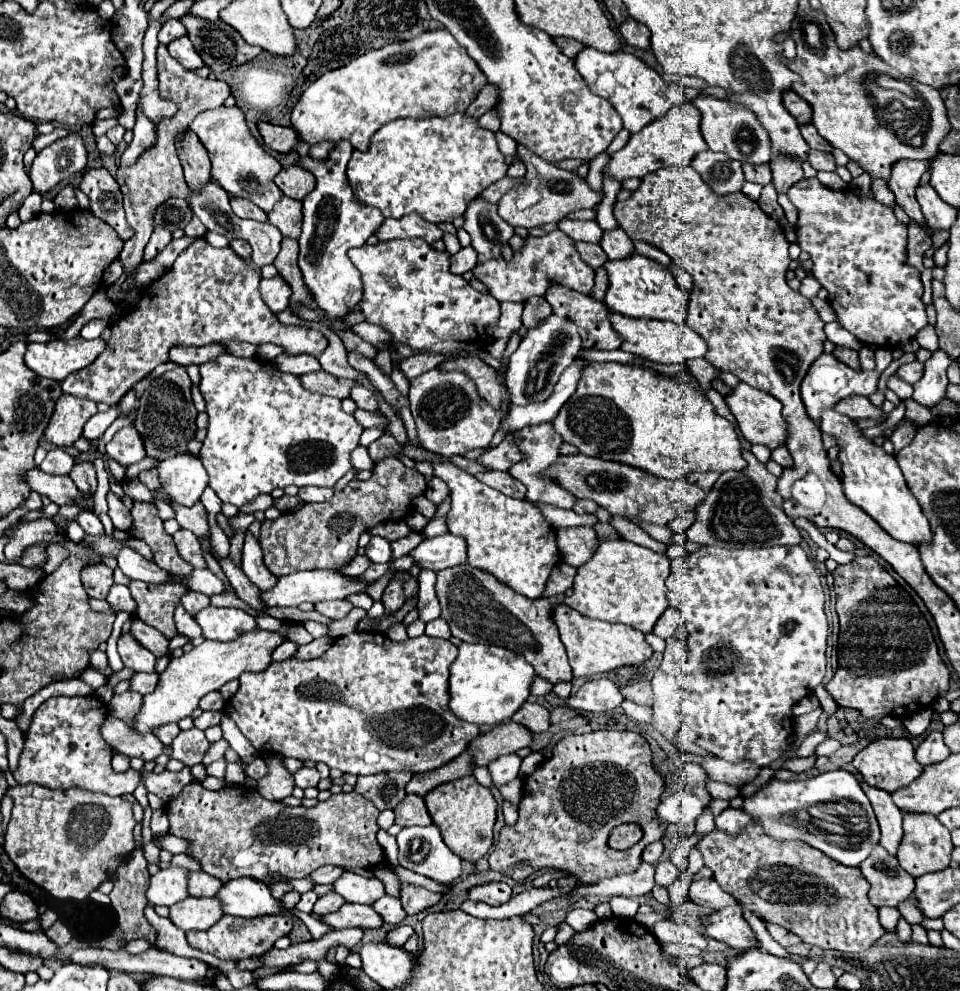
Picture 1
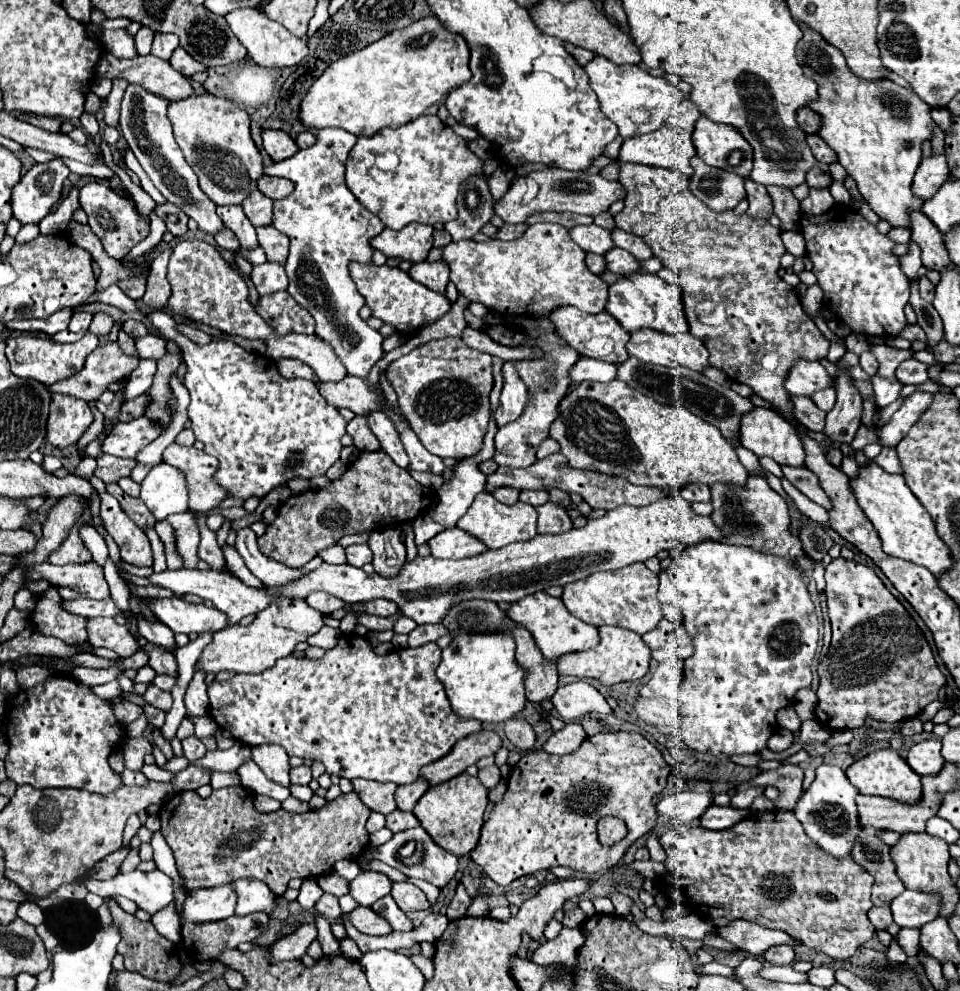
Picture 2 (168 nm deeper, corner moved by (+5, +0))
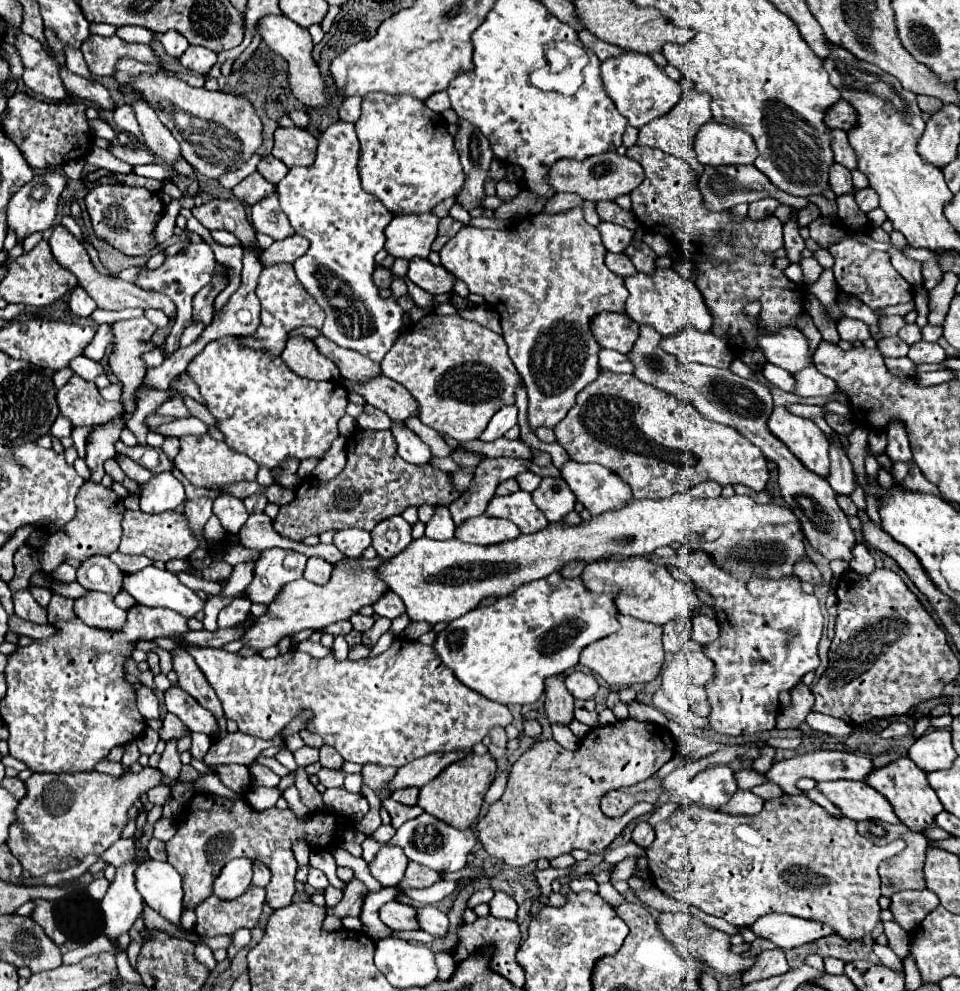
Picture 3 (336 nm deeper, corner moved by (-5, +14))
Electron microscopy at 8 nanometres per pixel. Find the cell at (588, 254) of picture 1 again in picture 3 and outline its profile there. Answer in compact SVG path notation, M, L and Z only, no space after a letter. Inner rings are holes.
M607 254L607 258L605 258L605 264L607 264L607 268L613 272L613 274L617 274L617 276L621 276L621 278L627 278L627 276L631 276L631 274L635 274L637 270L635 270L635 266L631 264L631 260L625 256L625 254Z

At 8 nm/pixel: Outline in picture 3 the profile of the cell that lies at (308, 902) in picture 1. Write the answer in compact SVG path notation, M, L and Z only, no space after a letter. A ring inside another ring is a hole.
M311 868L311 870L309 870L309 876L307 876L307 884L311 884L315 890L323 892L323 890L329 886L329 880L327 880L327 876L325 876L321 870Z

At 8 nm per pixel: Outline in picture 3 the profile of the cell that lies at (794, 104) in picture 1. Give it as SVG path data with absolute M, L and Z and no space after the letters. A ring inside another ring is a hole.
M839 100L835 106L831 106L827 110L825 124L829 128L839 128L839 130L849 132L857 124L857 112L855 112L855 108L849 102Z

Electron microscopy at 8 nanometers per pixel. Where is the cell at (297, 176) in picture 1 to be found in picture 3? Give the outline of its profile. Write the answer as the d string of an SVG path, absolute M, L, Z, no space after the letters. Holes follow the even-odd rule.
M267 154L267 156L263 156L261 162L257 164L257 172L259 172L267 182L271 182L273 186L277 186L279 180L285 178L285 174L289 172L289 168L287 168L283 162L279 162L275 156Z

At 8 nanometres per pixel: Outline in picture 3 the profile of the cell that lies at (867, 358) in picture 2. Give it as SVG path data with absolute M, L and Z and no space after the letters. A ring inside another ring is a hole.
M899 336L883 338L883 340L879 342L879 352L881 352L883 356L907 356L909 344L905 344Z

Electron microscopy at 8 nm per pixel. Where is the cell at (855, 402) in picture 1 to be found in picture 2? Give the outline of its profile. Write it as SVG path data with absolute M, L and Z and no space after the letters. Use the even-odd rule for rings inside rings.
M825 388L825 390L819 390L813 394L813 402L823 410L823 412L829 412L835 402L837 402L837 396L835 396L835 390L833 388Z

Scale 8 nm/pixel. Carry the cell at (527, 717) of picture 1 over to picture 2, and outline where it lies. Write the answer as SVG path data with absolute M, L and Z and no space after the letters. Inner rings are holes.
M511 718L511 720L507 720L505 722L505 736L511 740L511 744L515 744L523 752L531 750L533 744L535 744L535 730L523 718Z

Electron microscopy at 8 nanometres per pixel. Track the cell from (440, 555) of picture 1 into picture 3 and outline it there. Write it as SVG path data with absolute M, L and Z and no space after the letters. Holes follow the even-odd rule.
M485 514L477 518L469 518L467 522L463 522L463 526L459 526L459 530L455 530L457 540L477 546L493 546L499 542L515 540L519 538L519 534L521 532L511 520L487 518Z

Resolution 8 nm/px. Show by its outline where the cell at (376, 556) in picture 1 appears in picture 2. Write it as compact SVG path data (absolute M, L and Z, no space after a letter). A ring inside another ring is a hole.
M355 544L347 548L347 562L361 568L365 564L373 562L373 552L367 548L367 544Z

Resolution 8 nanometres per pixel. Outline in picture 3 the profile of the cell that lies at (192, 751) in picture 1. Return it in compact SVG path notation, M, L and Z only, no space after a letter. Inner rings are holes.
M191 734L191 748L189 748L189 754L191 758L197 758L197 760L203 760L203 756L207 754L209 750L209 742L211 738L205 736L205 734Z

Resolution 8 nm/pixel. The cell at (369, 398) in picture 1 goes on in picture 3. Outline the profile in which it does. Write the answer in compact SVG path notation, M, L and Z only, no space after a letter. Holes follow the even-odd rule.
M393 422L393 436L399 444L399 456L411 464L429 464L433 460L433 454L429 450L429 446L411 430L403 428L405 424L401 422Z

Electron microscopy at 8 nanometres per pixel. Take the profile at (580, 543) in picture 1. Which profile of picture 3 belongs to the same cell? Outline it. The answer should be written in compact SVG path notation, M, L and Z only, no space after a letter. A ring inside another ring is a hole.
M543 478L539 488L531 496L533 502L549 518L549 522L559 522L575 506L575 494L559 478Z

